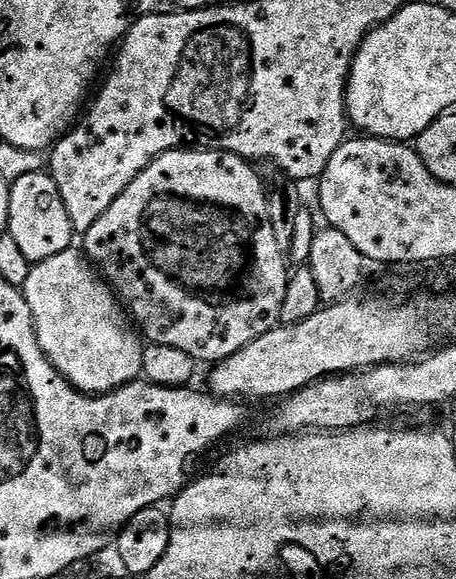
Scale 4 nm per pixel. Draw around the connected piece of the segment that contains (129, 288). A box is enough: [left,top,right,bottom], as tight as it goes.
[82,149,289,363]

